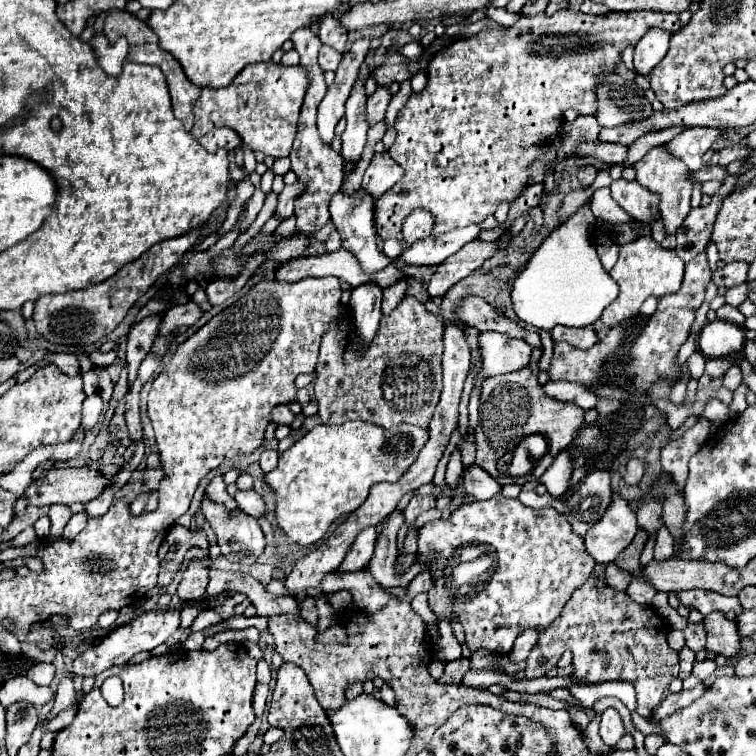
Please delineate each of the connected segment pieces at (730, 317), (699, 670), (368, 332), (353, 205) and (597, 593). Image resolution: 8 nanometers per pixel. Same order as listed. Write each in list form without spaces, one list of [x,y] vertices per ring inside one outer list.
[[[720,307],[718,311],[716,311],[716,319],[720,319],[720,321],[730,321],[730,323],[734,323],[734,325],[738,325],[738,327],[744,327],[744,315],[738,311],[738,309],[734,309],[734,307]]]
[[[706,659],[706,661],[702,661],[702,663],[694,663],[694,669],[692,669],[692,675],[696,675],[698,679],[706,679],[706,677],[710,677],[712,673],[714,673],[714,669],[716,669],[716,663],[714,661],[710,661],[710,659]]]
[[[368,281],[352,289],[350,305],[354,311],[352,313],[354,323],[366,341],[370,341],[374,337],[374,331],[378,329],[378,321],[382,317],[380,303],[382,303],[382,289],[374,281]]]
[[[362,189],[354,191],[352,195],[338,191],[330,201],[332,223],[336,225],[338,233],[342,235],[342,247],[358,259],[358,263],[366,275],[374,275],[374,273],[382,271],[386,265],[390,265],[390,259],[376,247],[376,229],[374,229],[372,213],[374,213],[374,199],[370,197],[370,193],[366,193]]]
[[[596,563],[588,581],[578,587],[564,605],[558,619],[548,627],[538,629],[538,643],[526,659],[526,677],[536,679],[546,675],[564,651],[572,651],[574,681],[598,685],[604,681],[628,681],[636,689],[636,713],[650,717],[652,709],[662,701],[662,695],[672,677],[678,675],[678,651],[670,649],[666,635],[668,627],[658,613],[632,601],[626,591],[616,591],[606,583],[606,563]]]

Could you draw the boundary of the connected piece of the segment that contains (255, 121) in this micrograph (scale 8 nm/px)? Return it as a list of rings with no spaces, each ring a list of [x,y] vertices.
[[[256,63],[244,67],[228,87],[218,91],[202,91],[200,101],[194,107],[192,135],[196,139],[210,133],[214,127],[234,129],[252,151],[262,151],[272,157],[288,157],[296,127],[298,111],[302,107],[310,77],[306,67],[284,67],[280,63]]]

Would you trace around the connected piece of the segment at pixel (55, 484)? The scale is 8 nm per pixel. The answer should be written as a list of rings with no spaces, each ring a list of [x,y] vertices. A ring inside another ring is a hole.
[[[50,469],[44,479],[36,479],[24,491],[26,505],[74,505],[96,499],[110,479],[104,479],[98,469]]]

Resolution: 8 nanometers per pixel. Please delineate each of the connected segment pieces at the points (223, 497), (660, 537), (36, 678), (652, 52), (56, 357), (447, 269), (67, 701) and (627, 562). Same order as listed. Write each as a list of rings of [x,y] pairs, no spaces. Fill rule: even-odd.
[[[216,475],[216,477],[208,483],[208,487],[206,487],[206,497],[210,497],[214,503],[218,503],[218,505],[226,507],[226,511],[228,511],[228,513],[238,511],[236,501],[226,493],[226,485],[224,485],[222,475]]]
[[[662,525],[660,531],[656,533],[656,553],[654,553],[654,559],[658,561],[664,561],[668,557],[672,557],[672,543],[674,543],[674,537],[670,535],[670,531],[666,531],[668,527]]]
[[[36,663],[26,671],[26,677],[32,679],[36,685],[50,685],[54,677],[54,665],[50,663]]]
[[[650,27],[646,35],[636,43],[634,65],[640,75],[646,75],[648,71],[652,71],[654,65],[660,63],[660,59],[668,51],[668,39],[670,39],[670,33],[658,27]]]
[[[46,351],[44,359],[50,361],[52,365],[60,367],[66,375],[76,375],[78,369],[80,369],[78,359],[76,359],[76,355],[72,355],[72,353],[52,353],[52,351]]]
[[[470,241],[462,251],[456,255],[450,255],[446,263],[440,263],[428,283],[428,293],[430,297],[444,297],[444,293],[458,283],[460,279],[468,277],[474,269],[478,269],[486,259],[490,259],[498,251],[496,241]]]
[[[64,677],[64,679],[58,683],[54,707],[52,707],[50,715],[48,715],[48,719],[54,717],[54,715],[58,715],[60,711],[72,707],[74,703],[76,703],[76,689],[74,689],[74,683],[72,683],[72,677]]]
[[[640,527],[634,541],[632,541],[632,545],[618,555],[618,561],[616,561],[618,567],[624,567],[624,571],[638,573],[638,569],[640,569],[640,553],[642,553],[642,549],[646,545],[646,539],[648,539],[648,533],[644,533],[644,529]]]

